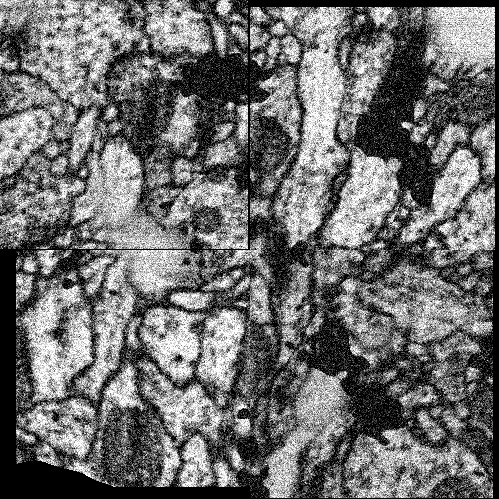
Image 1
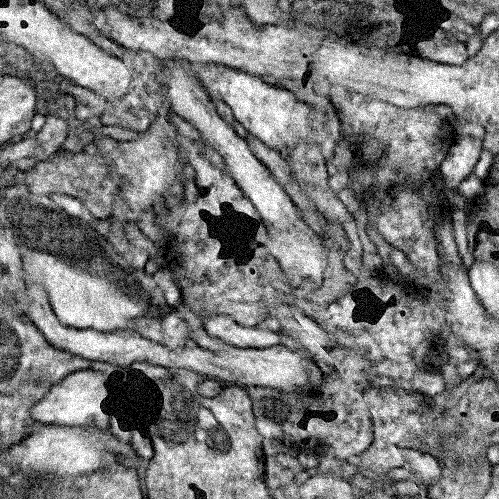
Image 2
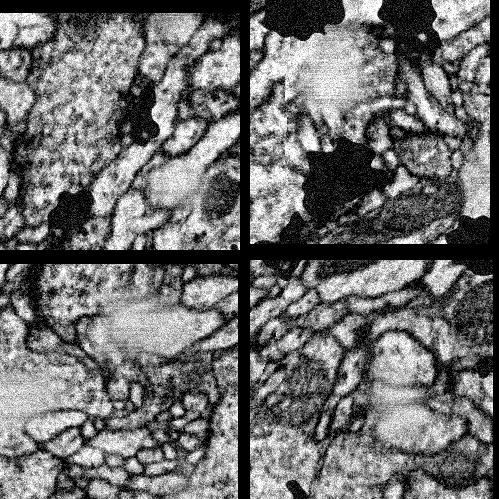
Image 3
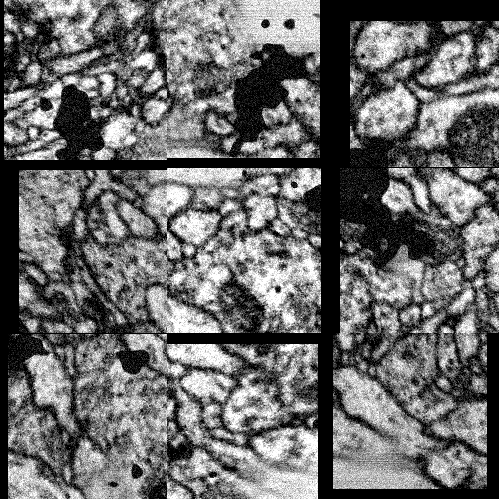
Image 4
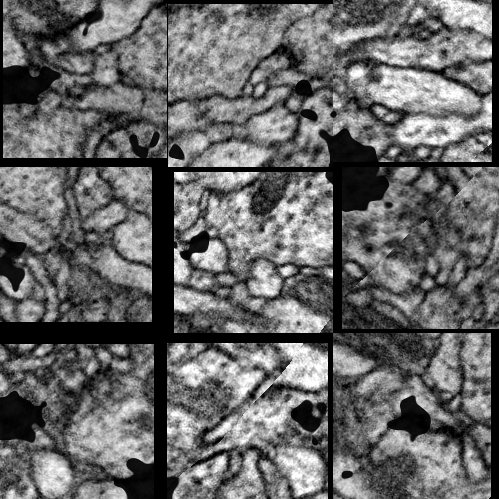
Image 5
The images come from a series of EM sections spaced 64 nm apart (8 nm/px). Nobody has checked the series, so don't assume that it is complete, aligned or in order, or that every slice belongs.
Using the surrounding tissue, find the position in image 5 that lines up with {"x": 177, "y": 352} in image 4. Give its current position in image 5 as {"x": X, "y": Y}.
{"x": 238, "y": 145}

